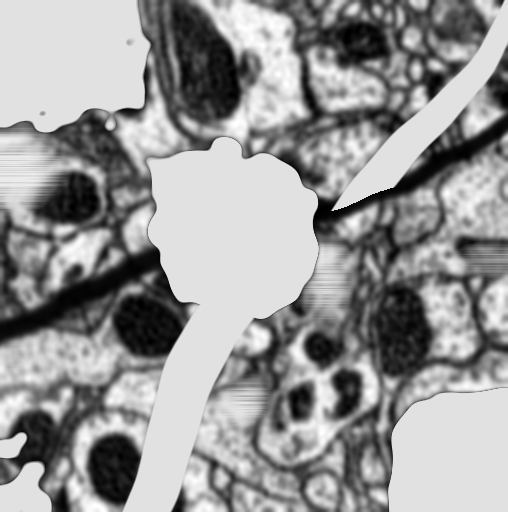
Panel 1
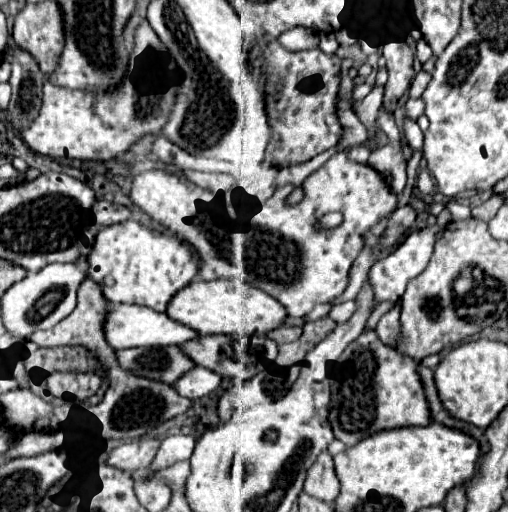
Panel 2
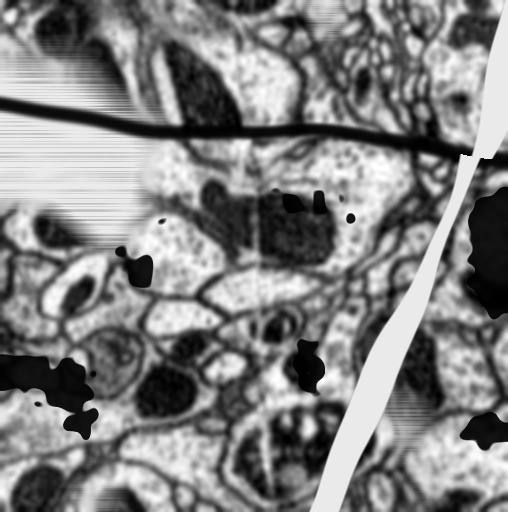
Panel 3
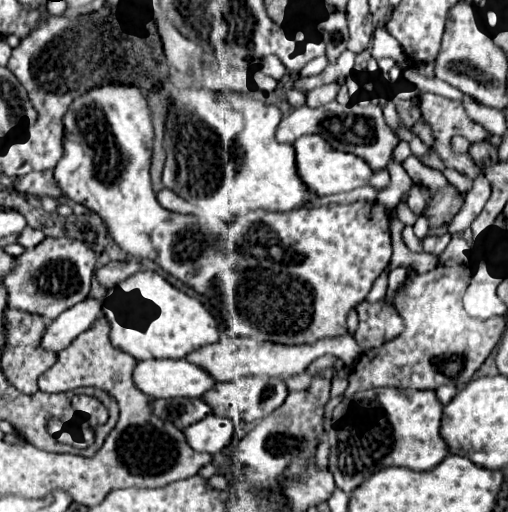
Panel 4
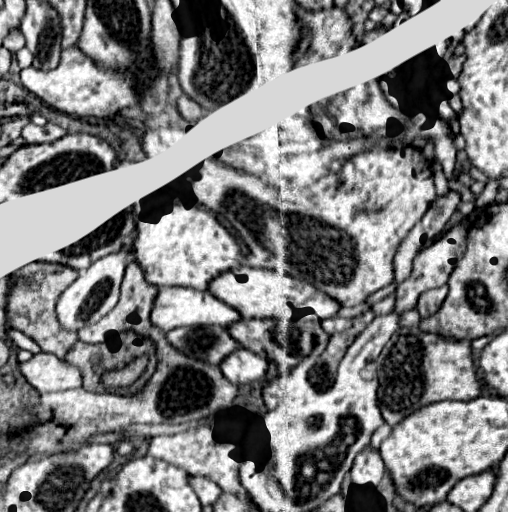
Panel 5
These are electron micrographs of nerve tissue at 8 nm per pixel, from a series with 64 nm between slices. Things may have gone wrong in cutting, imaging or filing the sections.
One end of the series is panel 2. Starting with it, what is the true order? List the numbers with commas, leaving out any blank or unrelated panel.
2, 5, 3, 1, 4

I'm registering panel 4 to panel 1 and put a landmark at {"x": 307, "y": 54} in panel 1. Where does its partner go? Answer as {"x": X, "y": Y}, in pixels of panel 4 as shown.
{"x": 294, "y": 141}

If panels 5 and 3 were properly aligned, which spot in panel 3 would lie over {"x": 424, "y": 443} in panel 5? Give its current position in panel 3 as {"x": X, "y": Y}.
{"x": 448, "y": 462}

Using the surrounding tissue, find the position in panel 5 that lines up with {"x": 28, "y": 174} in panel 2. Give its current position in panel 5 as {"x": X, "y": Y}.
{"x": 45, "y": 132}

